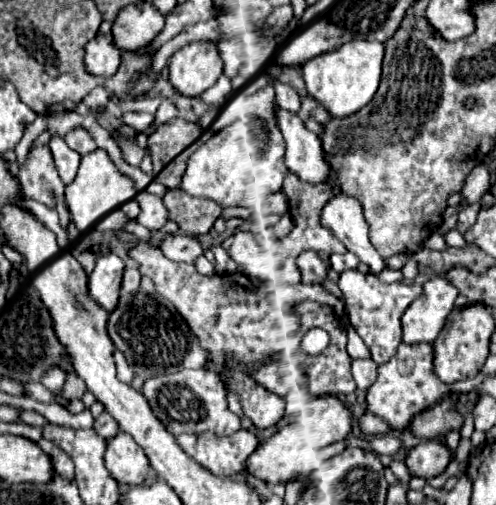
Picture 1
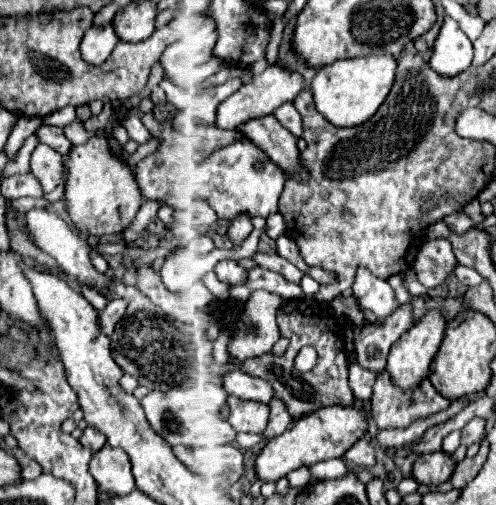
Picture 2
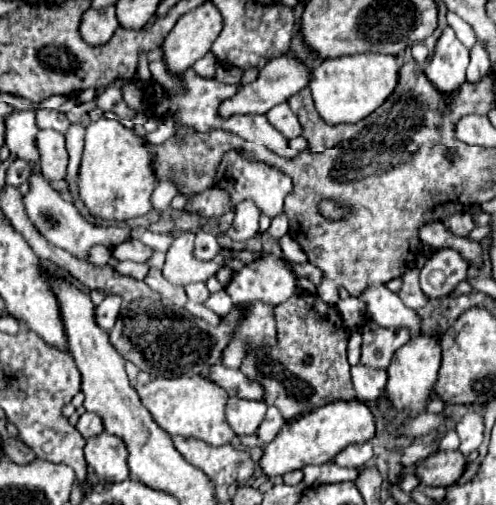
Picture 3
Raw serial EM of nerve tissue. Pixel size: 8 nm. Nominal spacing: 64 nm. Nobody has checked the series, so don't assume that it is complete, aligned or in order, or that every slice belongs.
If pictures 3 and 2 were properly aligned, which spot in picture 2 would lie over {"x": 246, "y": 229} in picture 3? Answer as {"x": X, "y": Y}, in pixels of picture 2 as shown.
{"x": 242, "y": 230}

